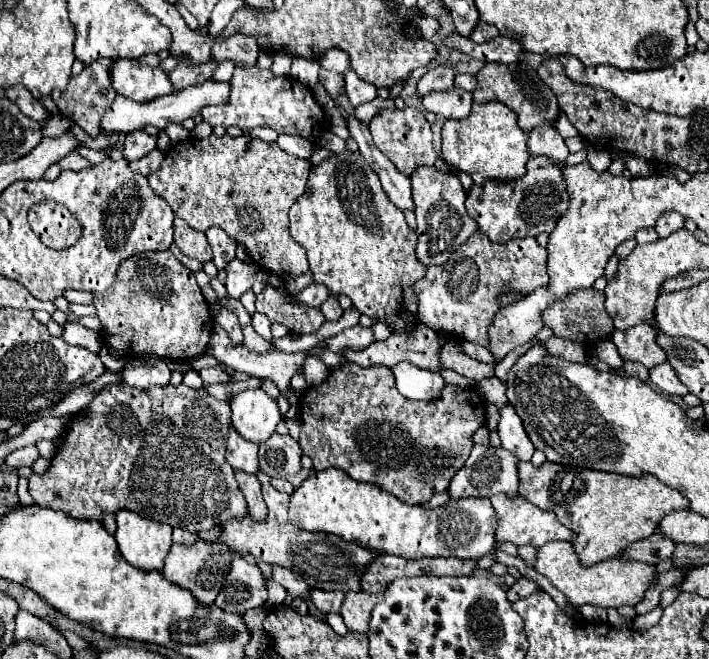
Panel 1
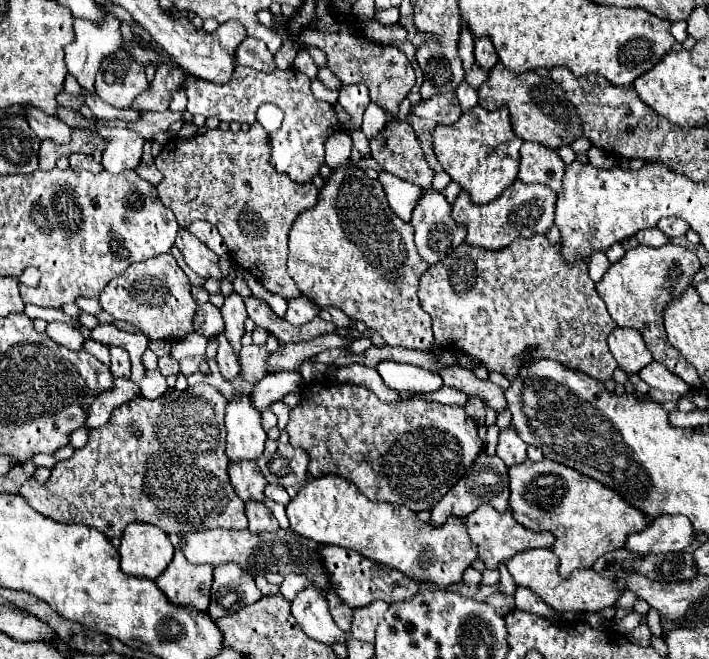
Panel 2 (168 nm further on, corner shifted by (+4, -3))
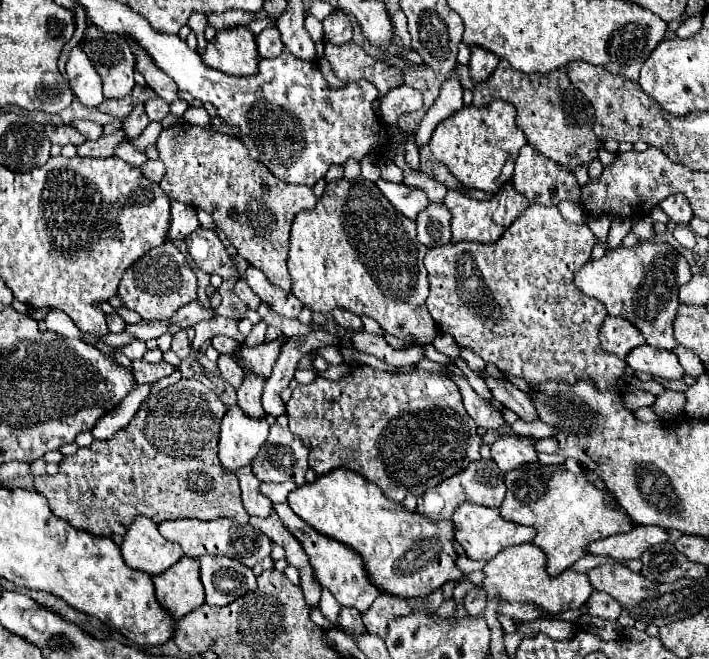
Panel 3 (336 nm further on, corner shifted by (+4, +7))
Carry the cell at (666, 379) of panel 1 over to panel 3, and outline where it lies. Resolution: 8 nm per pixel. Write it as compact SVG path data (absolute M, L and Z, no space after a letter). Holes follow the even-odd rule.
M649 344L633 348L625 360L635 372L649 372L655 378L675 380L675 378L683 378L685 374L675 352L651 348Z

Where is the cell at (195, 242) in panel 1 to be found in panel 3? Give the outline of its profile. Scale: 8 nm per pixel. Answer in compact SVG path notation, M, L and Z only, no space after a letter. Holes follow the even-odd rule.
M197 228L191 232L191 236L185 238L187 250L193 258L193 262L207 274L219 274L223 280L237 278L237 266L227 254L223 242L215 236L213 230Z

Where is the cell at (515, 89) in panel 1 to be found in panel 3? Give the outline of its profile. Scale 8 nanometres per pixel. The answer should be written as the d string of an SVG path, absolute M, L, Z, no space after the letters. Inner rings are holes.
M501 60L493 76L473 88L473 106L485 106L495 98L511 102L517 108L517 124L523 128L527 142L549 160L565 166L569 172L579 164L589 166L599 158L597 152L603 142L593 132L593 106L571 84L565 68L547 74L523 74L513 70L507 60Z

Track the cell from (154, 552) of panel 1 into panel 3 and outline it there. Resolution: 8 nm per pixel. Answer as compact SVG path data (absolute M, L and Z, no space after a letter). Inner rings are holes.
M139 516L129 526L123 536L121 552L129 568L143 570L149 576L163 574L183 556L179 544L165 540L159 534L157 524L145 516Z

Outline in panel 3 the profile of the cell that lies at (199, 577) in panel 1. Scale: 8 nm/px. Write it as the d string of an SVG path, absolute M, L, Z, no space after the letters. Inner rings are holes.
M183 556L167 572L153 578L157 602L167 610L173 620L183 618L187 612L199 608L205 602L203 584L199 580L197 560Z

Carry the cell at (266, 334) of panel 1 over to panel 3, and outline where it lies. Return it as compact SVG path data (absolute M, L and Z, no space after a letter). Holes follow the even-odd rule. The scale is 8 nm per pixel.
M259 322L253 326L251 334L245 338L245 344L247 346L259 346L265 342L265 332L267 332L267 324L265 322Z

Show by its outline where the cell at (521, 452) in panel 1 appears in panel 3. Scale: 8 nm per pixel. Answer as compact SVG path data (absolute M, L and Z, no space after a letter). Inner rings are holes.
M501 436L491 446L491 460L497 464L501 472L509 472L519 468L521 464L535 462L537 452L529 438L515 438L515 436Z

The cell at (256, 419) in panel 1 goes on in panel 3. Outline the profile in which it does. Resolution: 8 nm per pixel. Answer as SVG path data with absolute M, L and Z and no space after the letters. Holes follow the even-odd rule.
M231 406L221 420L219 432L219 460L223 470L237 472L251 464L267 440L267 432L269 424L265 420L253 420L239 406Z

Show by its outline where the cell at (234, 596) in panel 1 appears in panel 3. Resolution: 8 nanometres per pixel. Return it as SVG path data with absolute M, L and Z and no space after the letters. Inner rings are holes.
M203 554L197 562L209 606L227 606L239 596L255 590L255 574L237 560Z

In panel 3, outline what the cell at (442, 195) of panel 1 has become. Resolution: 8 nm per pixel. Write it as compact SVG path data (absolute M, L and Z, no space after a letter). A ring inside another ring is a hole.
M429 204L417 216L417 238L427 248L449 244L451 240L451 214L443 204Z

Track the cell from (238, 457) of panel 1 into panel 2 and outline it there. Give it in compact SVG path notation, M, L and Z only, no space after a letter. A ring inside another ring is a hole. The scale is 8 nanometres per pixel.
M231 462L229 476L241 500L263 500L263 488L267 480L263 478L257 462Z

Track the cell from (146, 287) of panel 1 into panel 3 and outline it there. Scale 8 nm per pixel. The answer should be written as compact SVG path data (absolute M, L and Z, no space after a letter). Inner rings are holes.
M165 240L127 268L119 284L119 298L125 302L125 308L135 310L143 320L167 322L181 306L197 298L197 276L179 248L171 240Z

